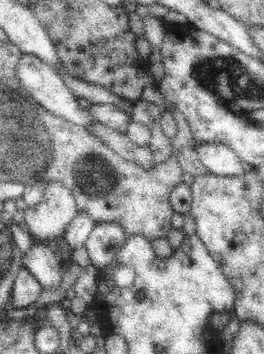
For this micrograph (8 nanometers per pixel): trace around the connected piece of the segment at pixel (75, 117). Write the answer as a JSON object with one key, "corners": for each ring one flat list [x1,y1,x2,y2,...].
{"corners":[[23,53,17,64,17,79,37,104,57,117,82,127,94,120,84,107,80,107,78,99,72,96,55,67,40,57]]}

